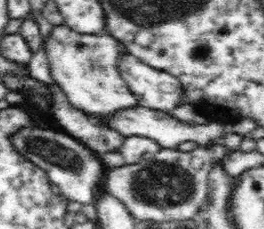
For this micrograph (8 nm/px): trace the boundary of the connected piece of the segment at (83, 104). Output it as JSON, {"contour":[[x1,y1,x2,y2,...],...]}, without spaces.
{"contour":[[63,26,61,29,55,28,48,34,44,43,48,65,50,65,50,75,58,83,62,91,66,93,68,101,73,108,82,111,100,124,108,126,112,118,122,111,139,106,136,95,129,89,124,79,124,73,121,71,120,62,128,52,125,52,124,44,112,35,105,32,98,35,80,34,70,27]]}

